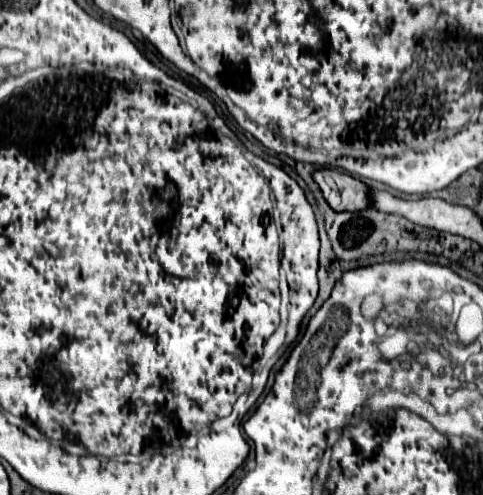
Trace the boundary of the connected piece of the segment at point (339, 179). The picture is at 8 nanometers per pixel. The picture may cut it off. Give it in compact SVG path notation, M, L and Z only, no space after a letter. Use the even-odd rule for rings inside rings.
M316 169L312 177L334 211L360 211L368 207L368 199L364 199L368 187L362 181L336 169Z

